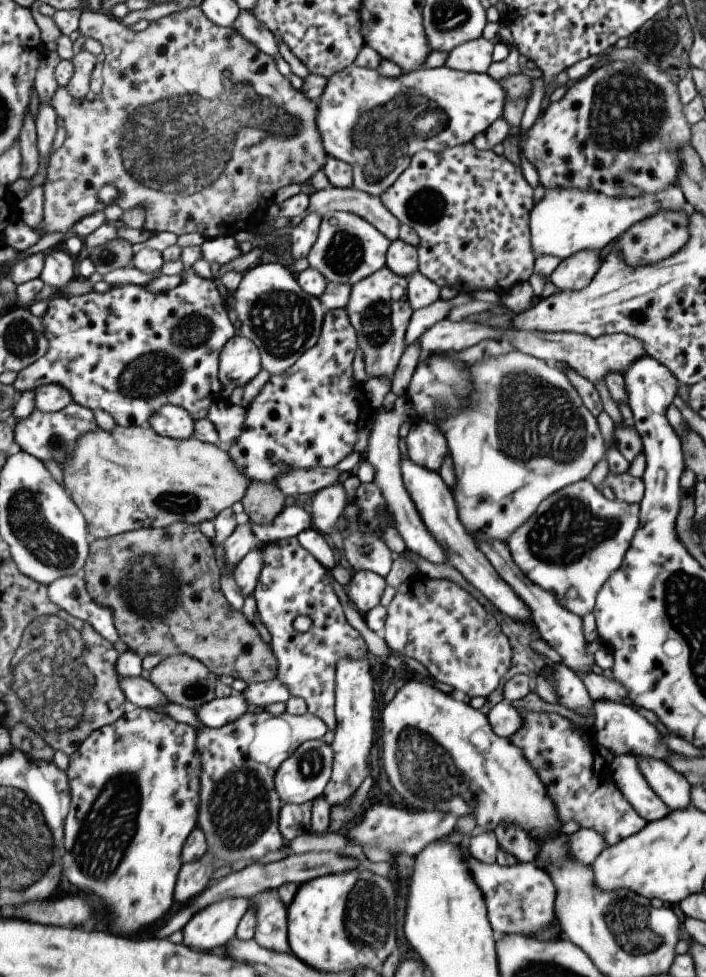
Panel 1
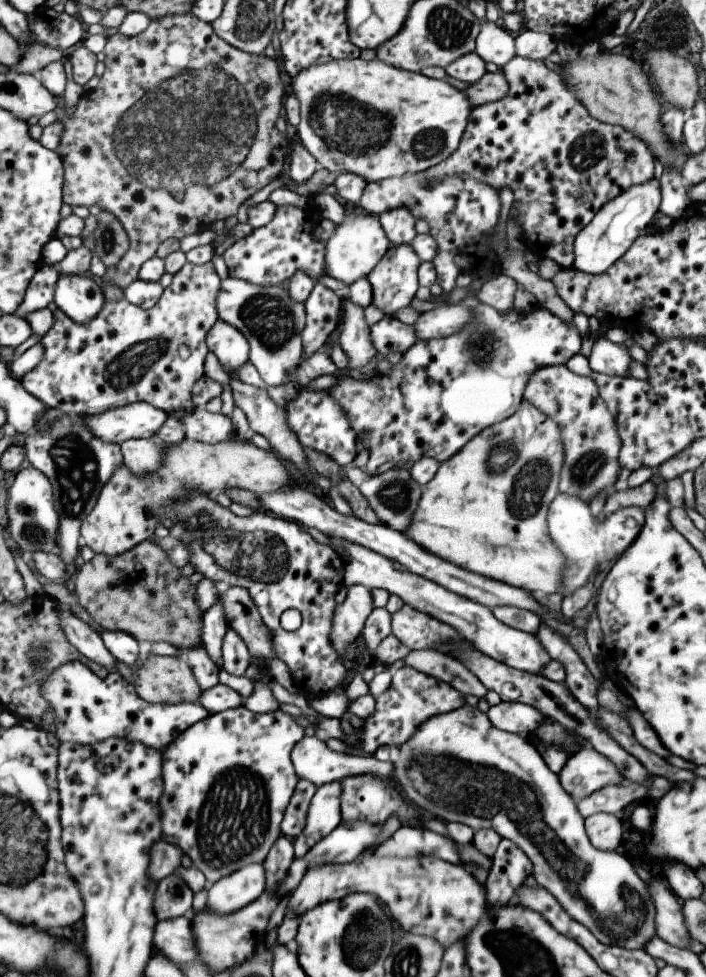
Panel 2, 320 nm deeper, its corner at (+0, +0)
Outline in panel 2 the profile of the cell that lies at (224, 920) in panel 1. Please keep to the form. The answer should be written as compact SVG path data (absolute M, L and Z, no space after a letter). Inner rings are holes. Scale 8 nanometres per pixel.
M251 863L207 886L205 908L215 914L226 915L253 902L265 886L262 863Z

